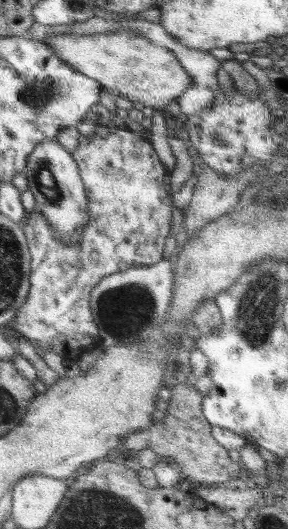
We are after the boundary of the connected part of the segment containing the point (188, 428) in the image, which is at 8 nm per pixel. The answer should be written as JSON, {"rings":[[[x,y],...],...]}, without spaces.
{"rings":[[[189,382],[174,383],[170,387],[171,399],[165,410],[165,417],[146,429],[128,433],[120,445],[132,453],[142,449],[152,449],[161,457],[165,456],[178,464],[182,475],[197,485],[220,485],[237,479],[244,474],[239,463],[232,461],[228,450],[220,445],[211,434],[210,422],[203,416],[202,393]]]}

